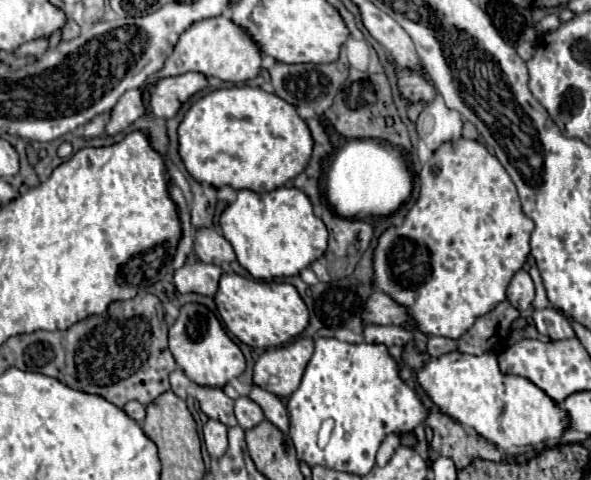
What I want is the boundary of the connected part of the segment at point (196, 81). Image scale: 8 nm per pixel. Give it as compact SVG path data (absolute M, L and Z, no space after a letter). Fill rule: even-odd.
M189 71L183 75L175 75L175 77L163 77L157 83L157 87L151 91L151 107L155 115L163 119L175 117L181 105L189 97L205 89L207 83L209 83L207 75L197 73L197 71Z

